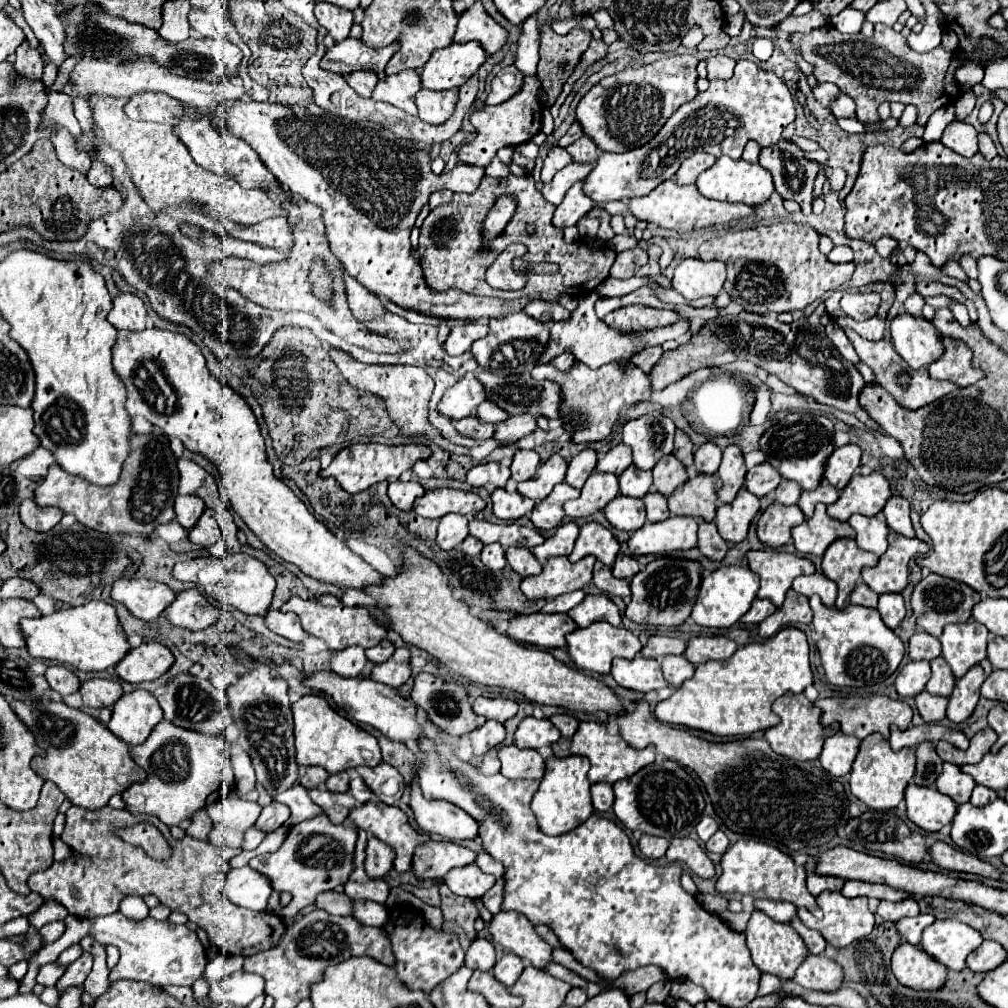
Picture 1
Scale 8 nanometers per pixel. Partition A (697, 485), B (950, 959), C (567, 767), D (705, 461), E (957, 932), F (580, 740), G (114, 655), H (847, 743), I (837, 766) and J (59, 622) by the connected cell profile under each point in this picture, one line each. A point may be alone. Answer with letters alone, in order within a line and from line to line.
A
B E
C
D
F
G J
H I

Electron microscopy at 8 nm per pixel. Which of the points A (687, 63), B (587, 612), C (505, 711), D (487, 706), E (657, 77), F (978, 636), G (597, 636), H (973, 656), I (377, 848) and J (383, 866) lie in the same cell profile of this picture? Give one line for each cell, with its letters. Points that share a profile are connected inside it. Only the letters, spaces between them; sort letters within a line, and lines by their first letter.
A E
B
C D
F H
G
I J

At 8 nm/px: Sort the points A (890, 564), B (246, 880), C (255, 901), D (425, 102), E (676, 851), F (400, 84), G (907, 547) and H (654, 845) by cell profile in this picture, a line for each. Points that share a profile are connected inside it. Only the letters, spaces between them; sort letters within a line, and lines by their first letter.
A G
B C
D
E
F
H

